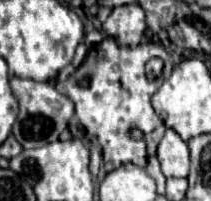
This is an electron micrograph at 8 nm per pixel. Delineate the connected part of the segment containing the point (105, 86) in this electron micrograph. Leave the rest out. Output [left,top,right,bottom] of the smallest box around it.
[55,38,173,172]

